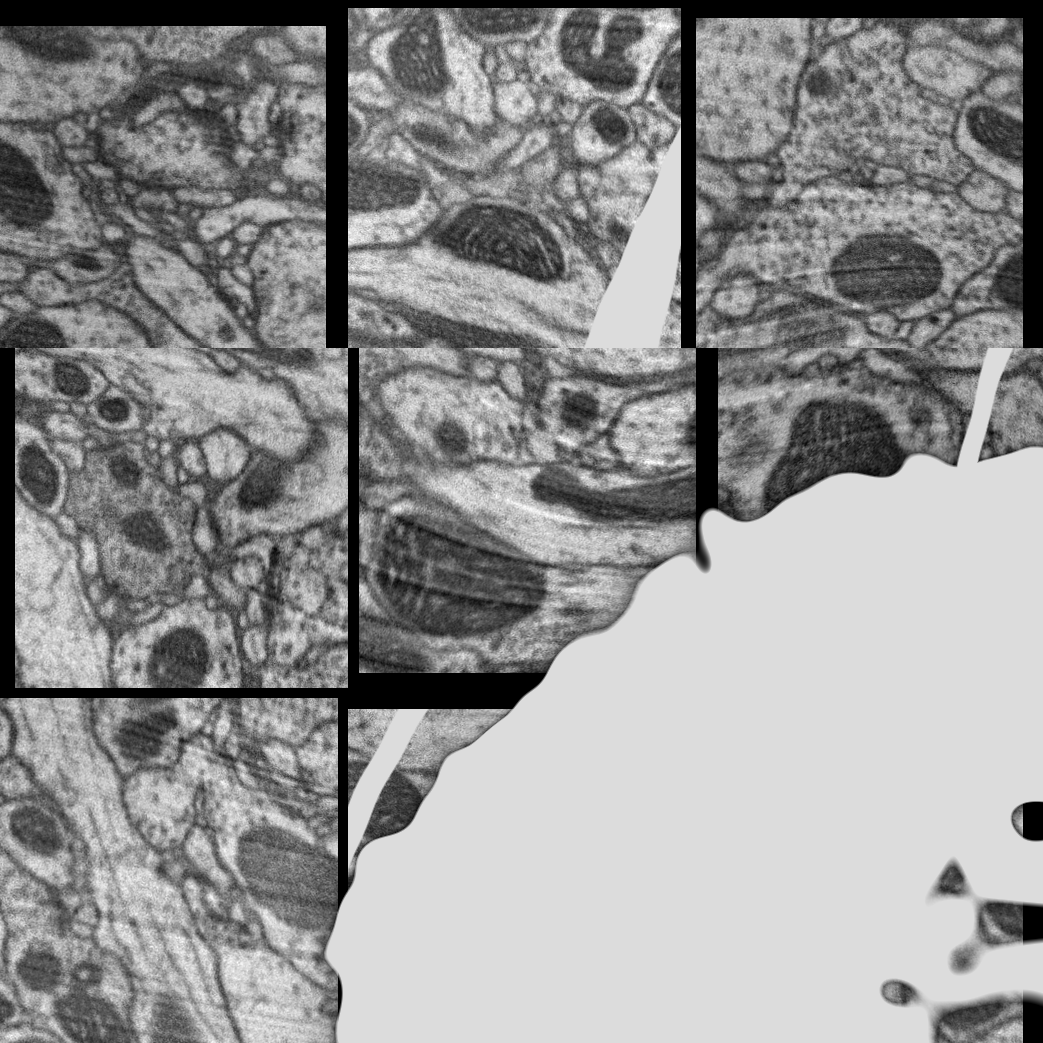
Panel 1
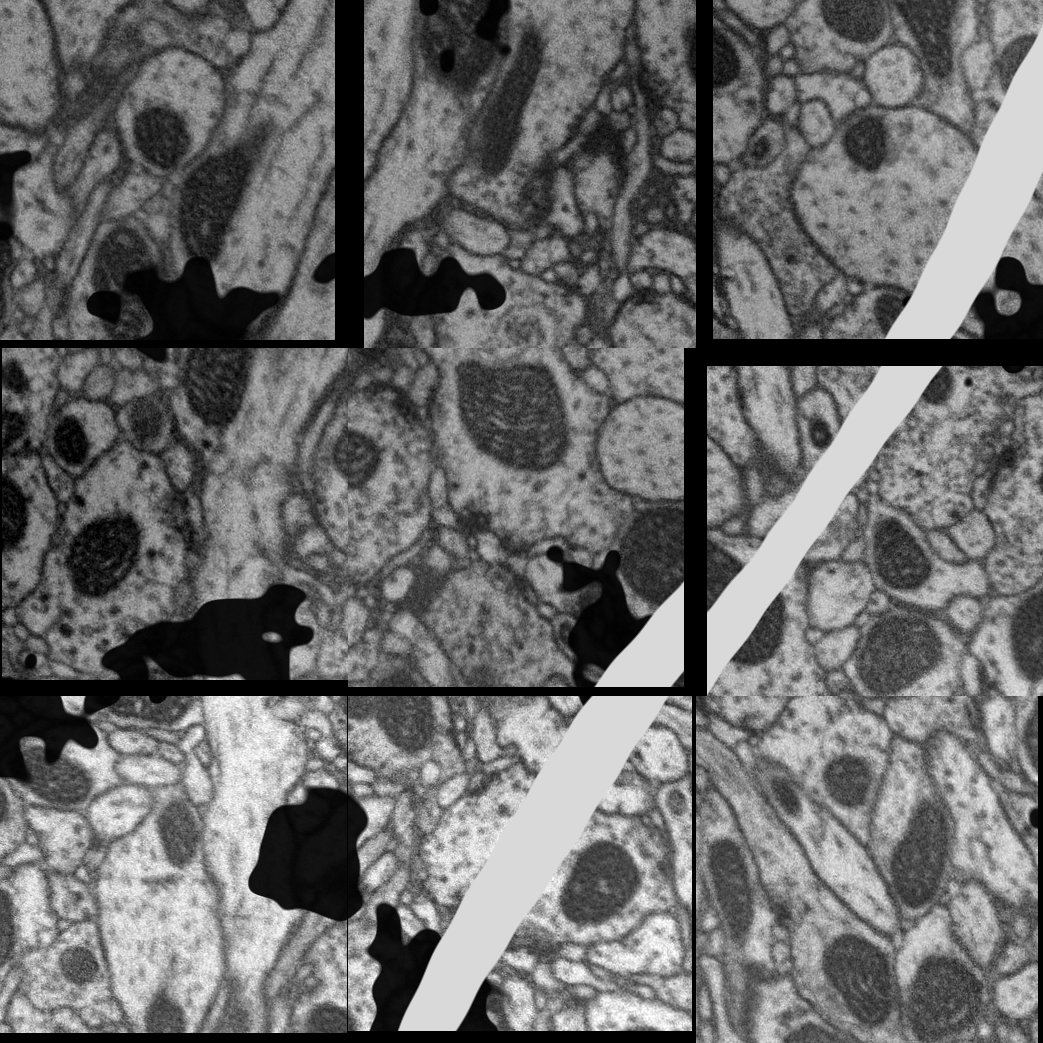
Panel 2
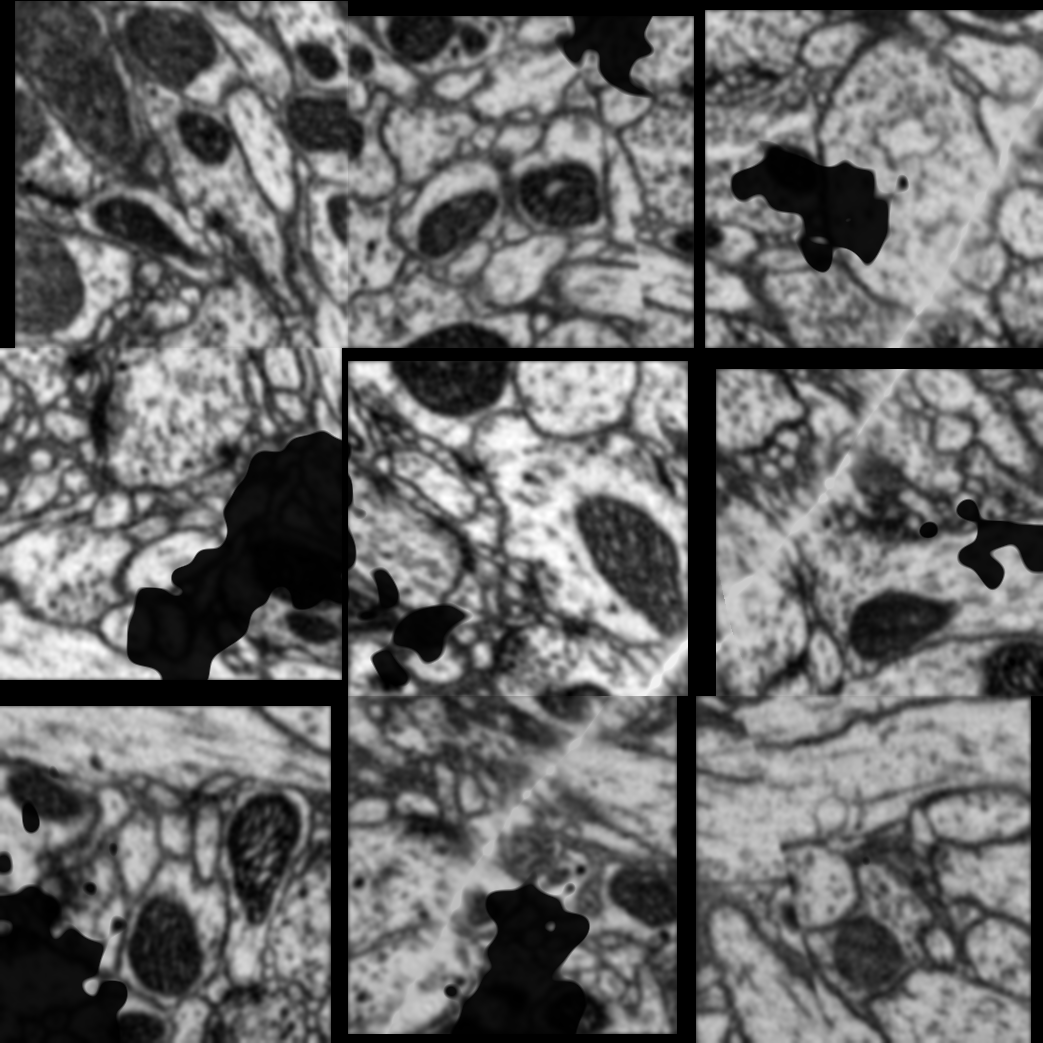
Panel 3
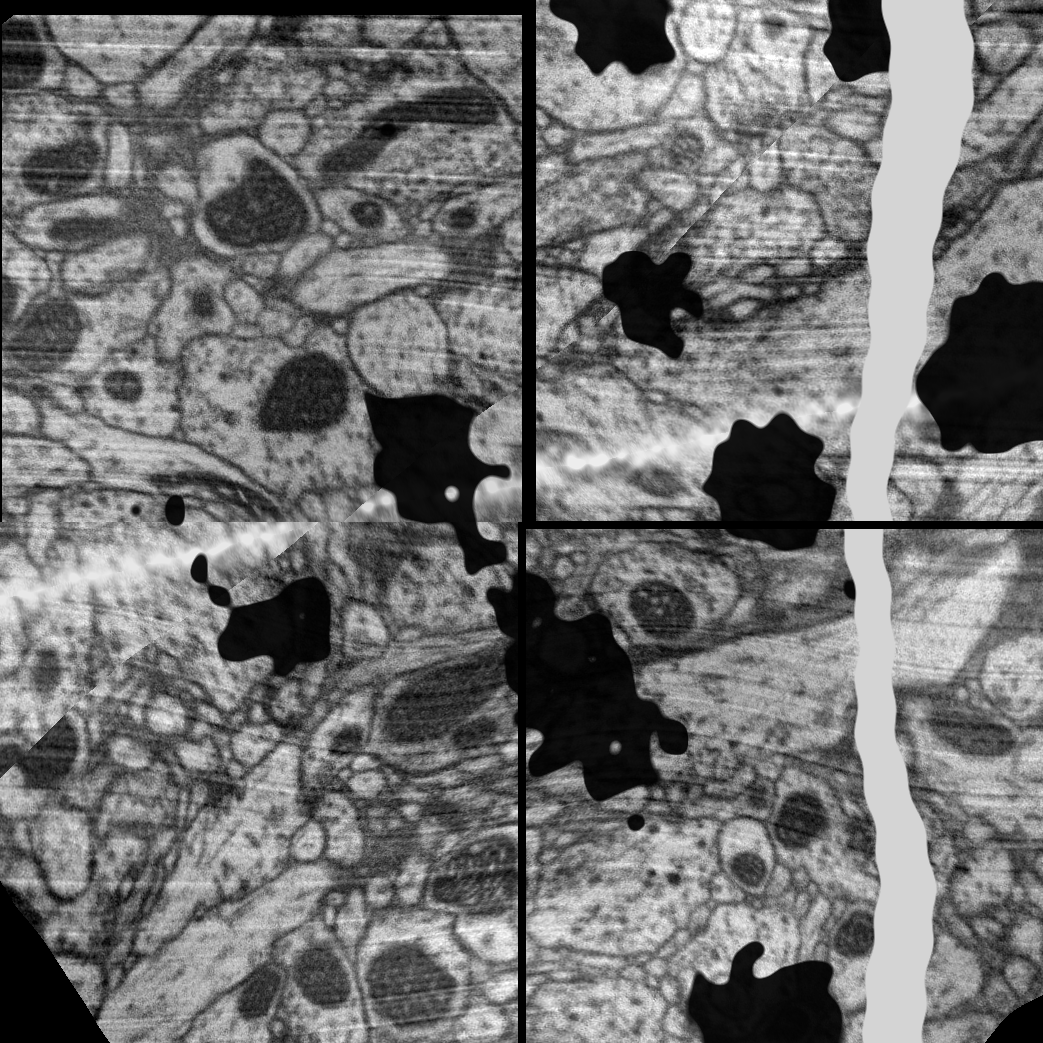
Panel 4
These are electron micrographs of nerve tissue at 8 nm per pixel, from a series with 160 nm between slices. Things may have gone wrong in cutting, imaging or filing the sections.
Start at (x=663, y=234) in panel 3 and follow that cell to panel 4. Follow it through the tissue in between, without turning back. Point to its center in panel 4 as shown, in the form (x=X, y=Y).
(x=474, y=214)

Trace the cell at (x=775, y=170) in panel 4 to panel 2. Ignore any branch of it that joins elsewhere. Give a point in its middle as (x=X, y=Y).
(x=680, y=145)

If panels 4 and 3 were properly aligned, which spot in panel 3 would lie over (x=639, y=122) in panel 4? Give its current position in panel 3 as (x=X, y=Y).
(x=899, y=279)

